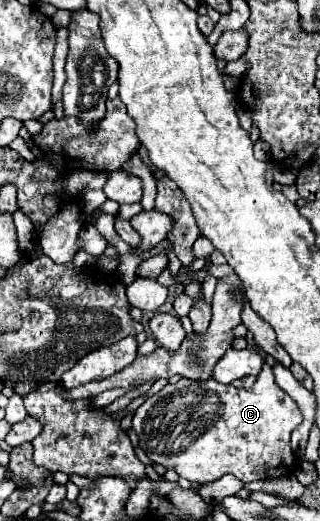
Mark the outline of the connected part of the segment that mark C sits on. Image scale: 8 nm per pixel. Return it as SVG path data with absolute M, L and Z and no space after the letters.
M267 364L259 372L253 388L243 390L231 384L221 384L217 380L191 382L179 380L177 384L167 384L161 392L149 396L133 414L133 430L139 436L141 450L155 462L165 468L175 470L181 478L193 484L209 484L219 480L225 474L237 476L241 482L281 478L287 474L295 474L297 462L295 452L289 444L289 436L299 426L303 416L299 408L283 390L275 386L273 370Z

